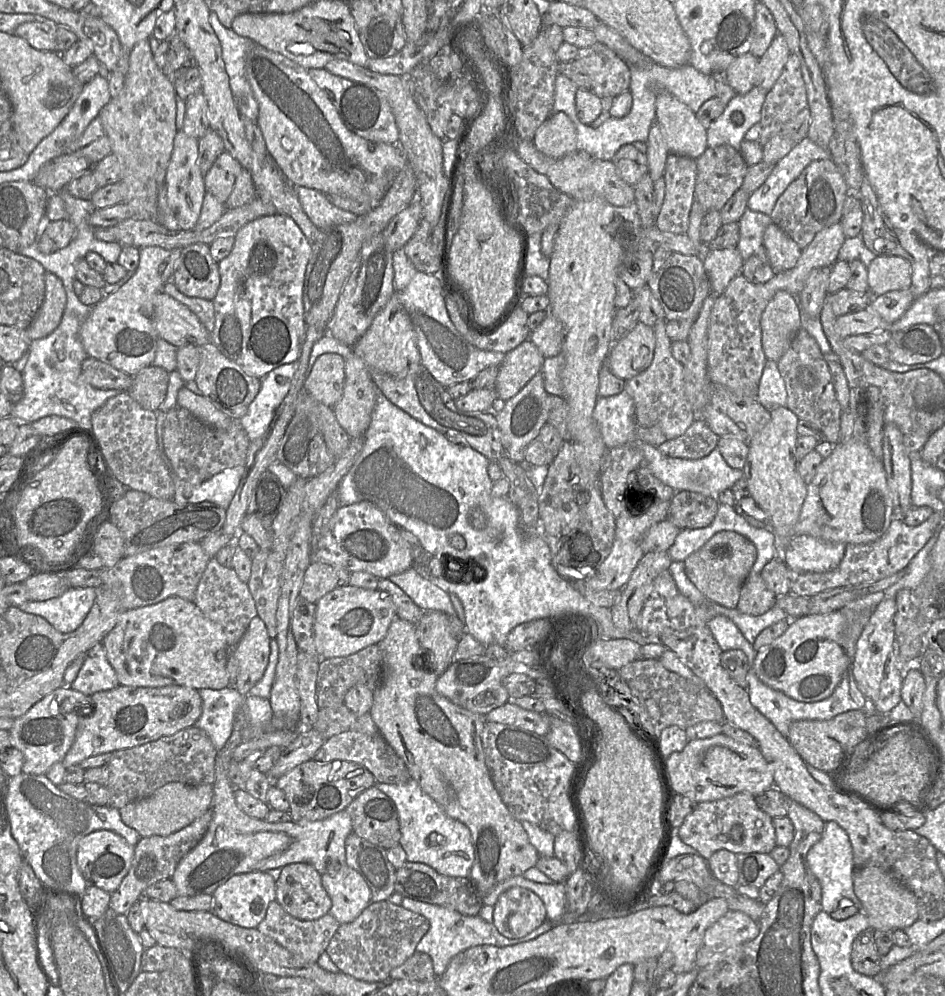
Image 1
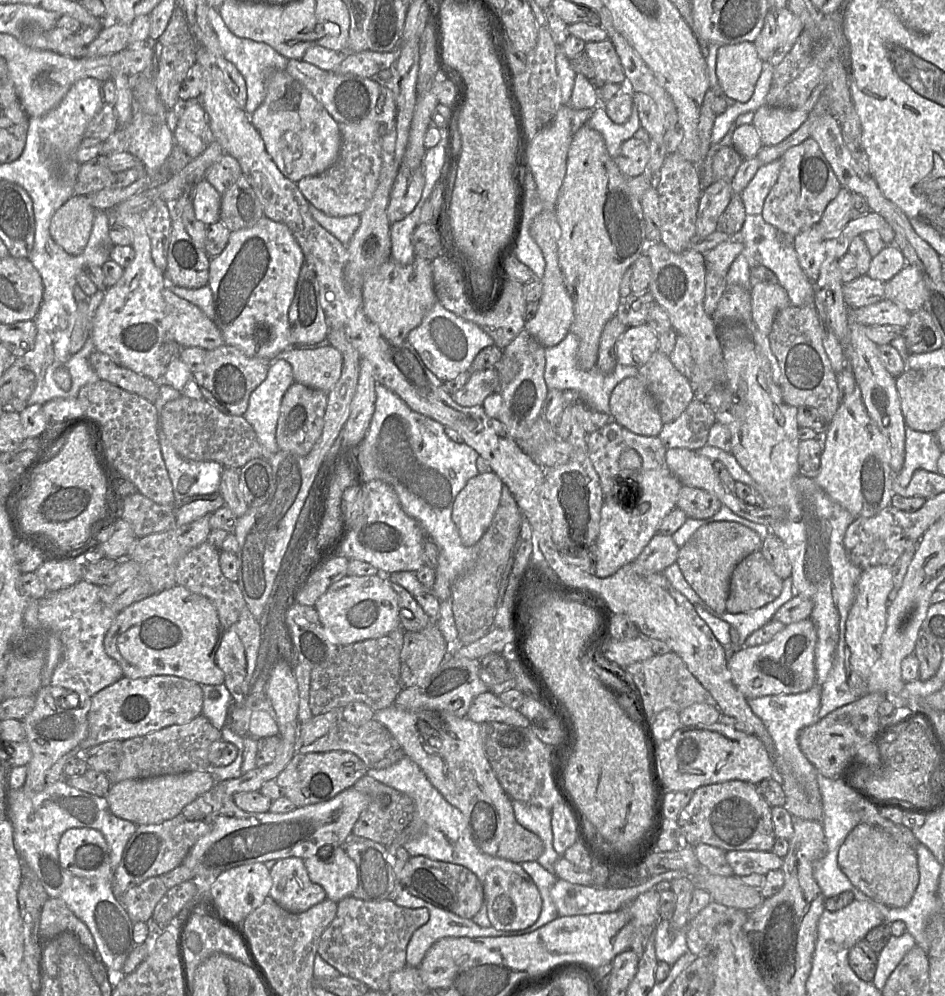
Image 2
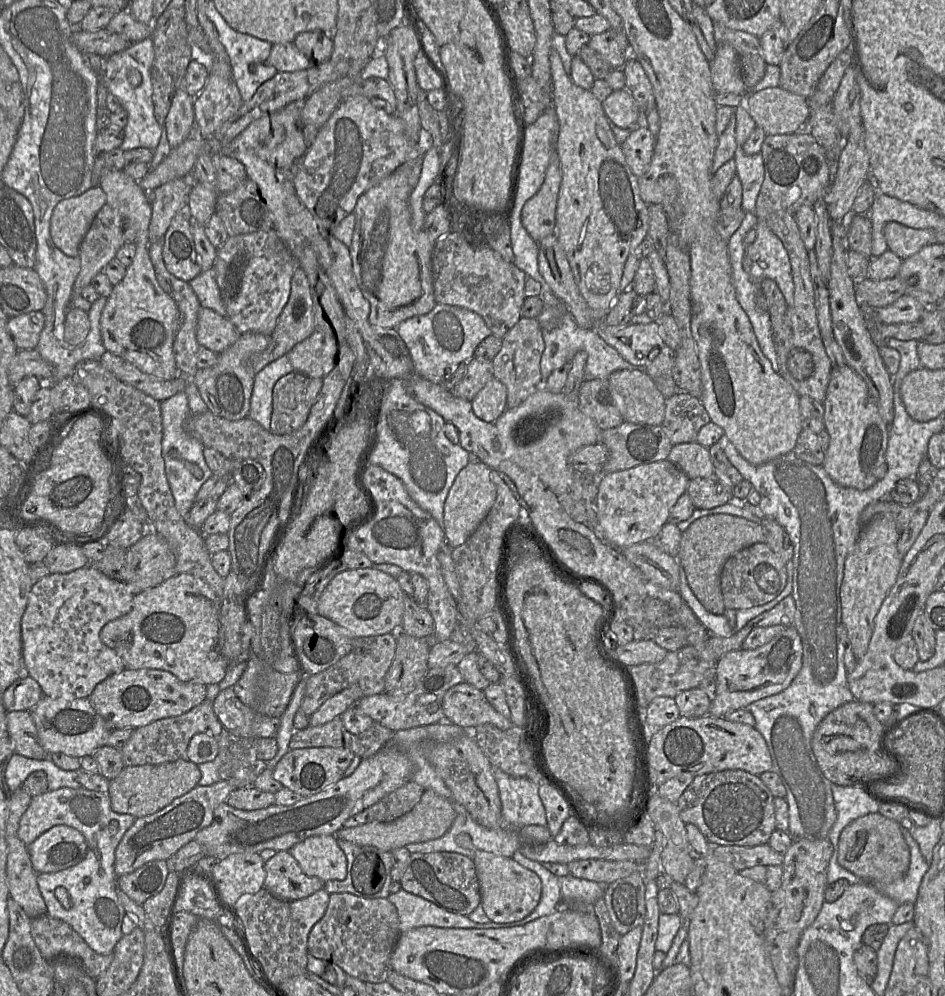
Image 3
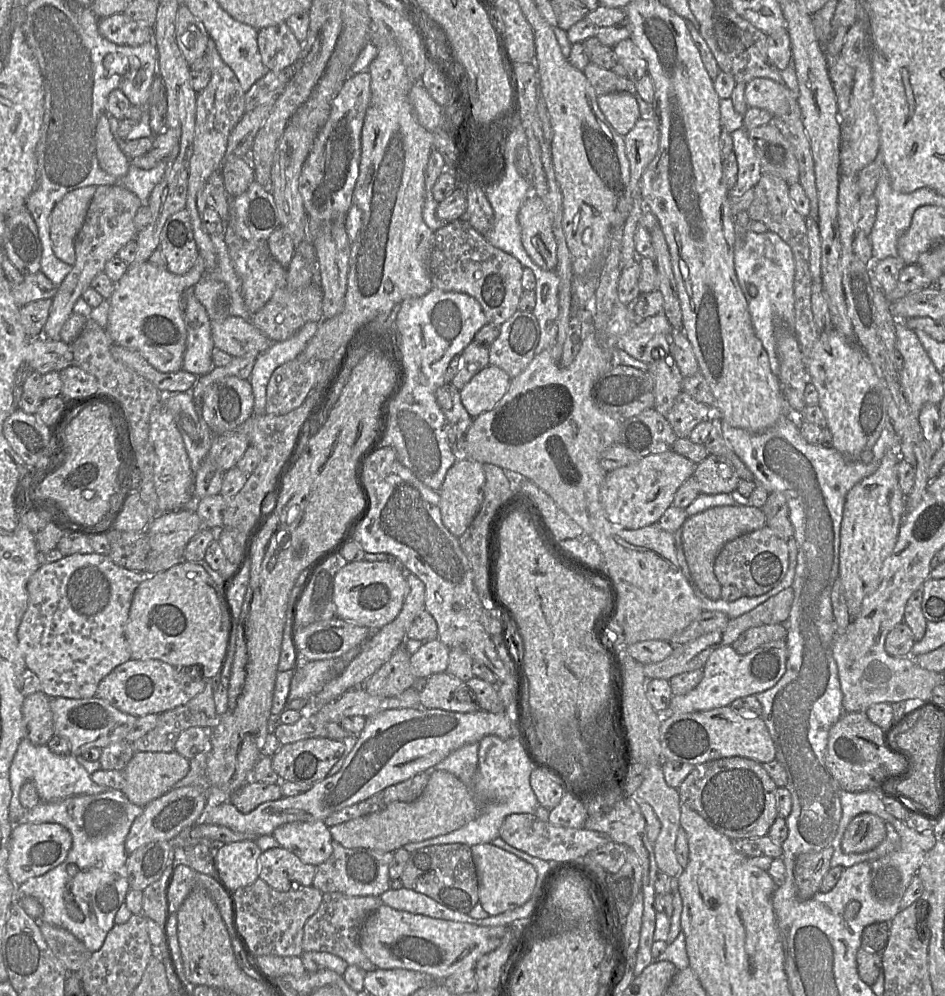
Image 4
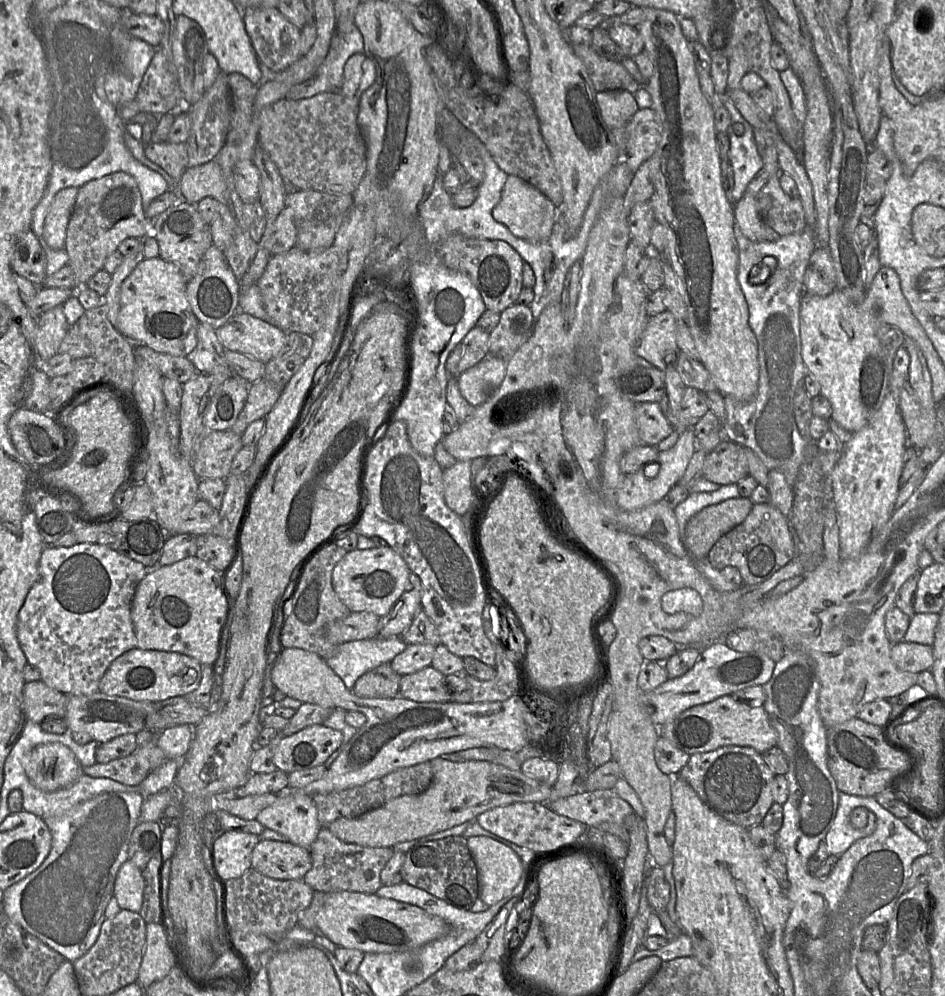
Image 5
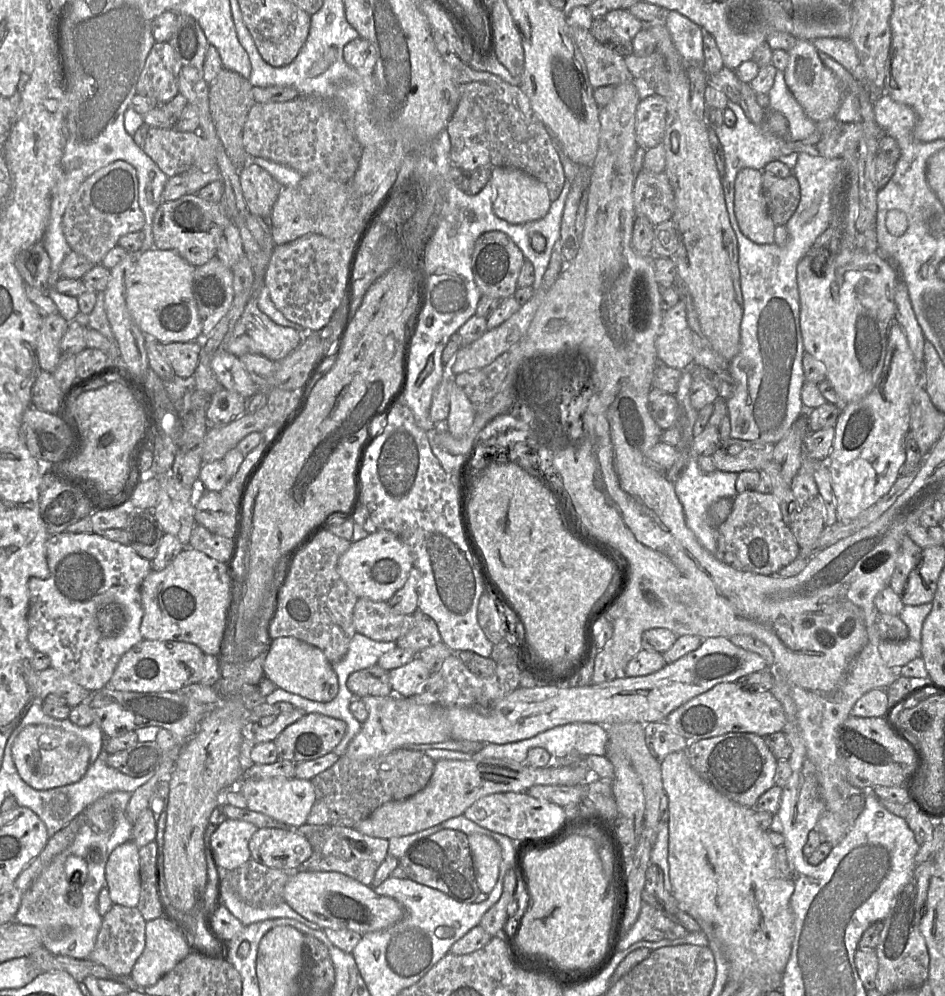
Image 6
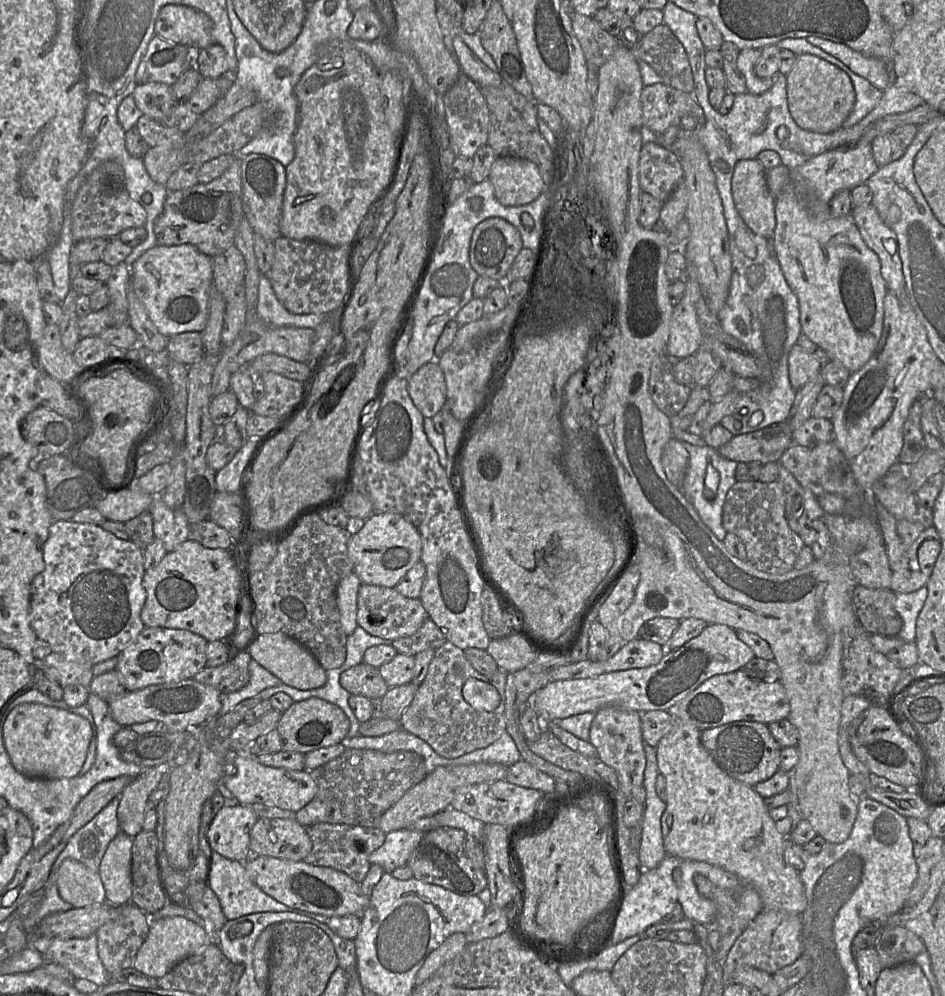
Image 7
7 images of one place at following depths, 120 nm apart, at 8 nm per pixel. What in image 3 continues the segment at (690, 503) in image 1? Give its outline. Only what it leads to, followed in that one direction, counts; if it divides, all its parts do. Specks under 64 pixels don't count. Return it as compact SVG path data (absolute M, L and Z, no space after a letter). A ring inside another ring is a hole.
M715 474L707 478L690 479L686 492L695 509L712 509L722 506L733 496L733 488L721 482Z

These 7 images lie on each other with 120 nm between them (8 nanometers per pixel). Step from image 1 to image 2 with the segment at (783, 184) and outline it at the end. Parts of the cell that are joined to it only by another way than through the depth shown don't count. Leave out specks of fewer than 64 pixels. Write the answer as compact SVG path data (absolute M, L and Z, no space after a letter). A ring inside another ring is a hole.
M780 160L760 166L742 191L741 197L747 215L755 215L762 212L764 201L778 179L780 168Z

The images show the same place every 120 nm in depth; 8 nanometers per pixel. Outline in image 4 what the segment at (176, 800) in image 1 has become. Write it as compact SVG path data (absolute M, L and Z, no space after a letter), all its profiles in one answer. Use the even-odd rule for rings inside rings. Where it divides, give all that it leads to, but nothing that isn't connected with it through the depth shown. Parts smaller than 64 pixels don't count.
M176 751L135 752L123 769L125 783L121 790L131 803L145 807L173 789L175 784L187 775L189 769L189 760Z

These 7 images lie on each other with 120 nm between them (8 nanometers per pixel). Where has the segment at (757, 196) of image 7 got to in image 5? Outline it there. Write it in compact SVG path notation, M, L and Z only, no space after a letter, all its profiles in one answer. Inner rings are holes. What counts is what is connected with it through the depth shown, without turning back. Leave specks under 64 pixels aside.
M745 193L733 209L734 223L738 224L742 234L753 242L765 240L765 224L756 204L756 197Z

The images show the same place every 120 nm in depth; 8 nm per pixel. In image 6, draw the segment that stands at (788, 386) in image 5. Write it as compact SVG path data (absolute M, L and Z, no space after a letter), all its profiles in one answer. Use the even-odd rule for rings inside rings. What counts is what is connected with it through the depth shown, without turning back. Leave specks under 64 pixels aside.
M734 215L734 220L730 220L731 227L738 243L738 267L740 272L740 288L743 298L743 317L741 321L741 339L740 347L737 355L730 361L729 374L735 380L735 391L733 394L726 399L727 401L727 414L730 419L730 438L756 441L776 444L778 443L790 430L793 423L801 416L805 410L802 399L801 390L805 382L804 370L803 370L803 355L804 343L802 339L802 333L800 329L800 301L799 301L799 290L797 284L797 266L803 257L796 256L797 249L792 247L792 243L785 243L782 246L777 244L756 244L743 235L741 232L736 216ZM742 415L741 418L746 422L744 428L739 429L737 424L737 417Z

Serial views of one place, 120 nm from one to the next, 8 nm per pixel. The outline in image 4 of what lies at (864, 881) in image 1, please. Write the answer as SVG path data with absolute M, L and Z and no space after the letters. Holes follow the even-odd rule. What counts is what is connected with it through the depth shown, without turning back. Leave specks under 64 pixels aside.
M861 813L846 828L841 847L846 854L871 851L885 840L886 835L886 822L882 818Z

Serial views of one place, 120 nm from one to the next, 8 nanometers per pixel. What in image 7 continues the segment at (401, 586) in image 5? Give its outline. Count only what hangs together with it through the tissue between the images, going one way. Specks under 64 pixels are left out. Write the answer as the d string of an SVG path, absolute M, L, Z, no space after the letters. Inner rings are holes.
M374 513L348 542L348 556L361 584L394 588L420 560L422 542L417 528L398 513Z

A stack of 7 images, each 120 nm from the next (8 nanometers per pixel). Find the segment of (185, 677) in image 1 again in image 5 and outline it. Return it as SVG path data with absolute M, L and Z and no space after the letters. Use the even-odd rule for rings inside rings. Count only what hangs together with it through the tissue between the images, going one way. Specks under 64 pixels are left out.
M190 556L147 573L139 582L131 603L131 619L137 647L181 653L197 659L202 665L213 666L219 657L221 637L229 611L228 592L220 576L221 571L198 556Z

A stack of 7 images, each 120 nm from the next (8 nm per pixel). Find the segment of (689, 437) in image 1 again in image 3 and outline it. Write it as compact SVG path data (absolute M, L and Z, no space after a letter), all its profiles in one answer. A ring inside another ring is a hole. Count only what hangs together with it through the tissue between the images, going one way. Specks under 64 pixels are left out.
M677 392L665 400L661 426L672 445L695 442L701 427L709 422L709 414L700 398Z

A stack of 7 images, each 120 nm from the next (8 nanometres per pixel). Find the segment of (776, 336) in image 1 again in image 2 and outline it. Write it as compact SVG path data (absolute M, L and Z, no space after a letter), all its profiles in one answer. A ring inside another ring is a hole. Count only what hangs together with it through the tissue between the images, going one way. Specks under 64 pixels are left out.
M751 277L750 293L753 322L768 336L778 311L791 305L787 292L780 284L766 284Z

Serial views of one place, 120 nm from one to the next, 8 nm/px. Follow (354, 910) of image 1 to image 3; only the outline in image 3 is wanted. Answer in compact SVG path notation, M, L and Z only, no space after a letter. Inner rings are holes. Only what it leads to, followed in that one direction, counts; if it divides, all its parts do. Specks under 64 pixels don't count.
M336 835L308 837L294 845L289 853L305 874L323 882L343 880L347 875L347 858L338 846Z

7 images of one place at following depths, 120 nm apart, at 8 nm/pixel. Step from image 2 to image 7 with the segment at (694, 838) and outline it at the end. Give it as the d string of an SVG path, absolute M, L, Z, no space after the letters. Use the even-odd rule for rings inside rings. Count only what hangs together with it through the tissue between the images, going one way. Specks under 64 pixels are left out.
M738 721L701 731L701 743L717 766L731 778L755 787L768 780L779 769L781 746L772 736L768 725L753 721Z

